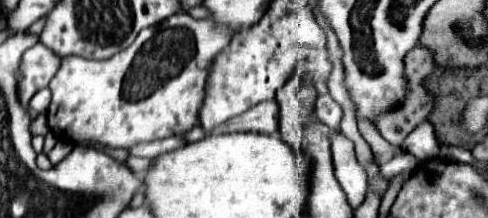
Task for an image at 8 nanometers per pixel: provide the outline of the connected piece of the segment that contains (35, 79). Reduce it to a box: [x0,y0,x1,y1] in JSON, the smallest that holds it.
[18,42,62,108]

